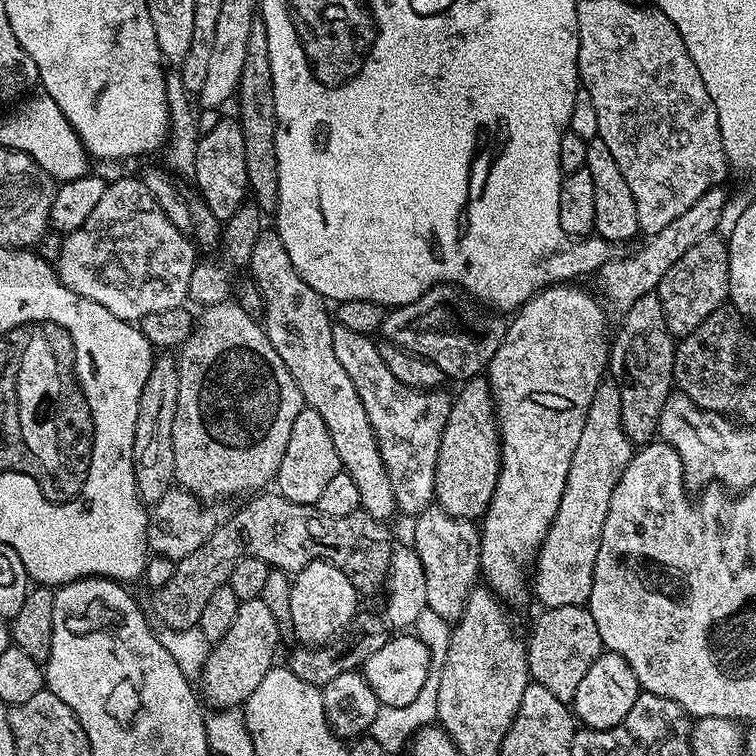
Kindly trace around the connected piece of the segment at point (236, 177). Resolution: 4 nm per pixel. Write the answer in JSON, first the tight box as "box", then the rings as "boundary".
{"box":[195,118,250,221],"boundary":[[[222,118],[210,134],[200,136],[197,142],[195,191],[204,199],[210,214],[226,221],[246,203],[250,196],[246,174],[246,142],[242,138],[239,119]]]}

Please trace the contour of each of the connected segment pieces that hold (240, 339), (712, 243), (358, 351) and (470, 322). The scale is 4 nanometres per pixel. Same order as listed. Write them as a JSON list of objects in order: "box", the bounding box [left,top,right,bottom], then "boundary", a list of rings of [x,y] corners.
[{"box":[174,302,306,502],"boundary":[[[235,302],[209,304],[201,312],[204,313],[195,321],[190,338],[184,343],[176,360],[180,381],[178,382],[178,410],[174,410],[174,470],[176,471],[174,480],[179,487],[191,492],[202,502],[228,502],[224,500],[230,499],[231,496],[240,496],[243,492],[259,493],[275,481],[278,466],[282,466],[282,454],[286,454],[286,442],[290,442],[290,429],[294,426],[294,418],[298,418],[298,414],[306,405],[290,370],[286,370],[286,362],[278,358],[278,350],[264,333],[261,321],[253,313],[242,310],[242,306]]]},{"box":[658,234,730,338],"boundary":[[[713,234],[702,238],[698,246],[690,246],[690,250],[686,250],[686,254],[682,254],[682,258],[678,258],[670,270],[666,270],[666,278],[662,278],[658,289],[670,335],[683,338],[698,330],[698,326],[702,326],[710,314],[729,303],[729,286],[730,258],[727,243],[719,235]]]},{"box":[332,323,453,514],"boundary":[[[333,323],[332,337],[334,338],[334,354],[346,374],[350,374],[350,382],[354,382],[354,390],[358,390],[358,398],[362,398],[362,406],[366,408],[366,418],[370,418],[370,426],[386,468],[386,475],[390,478],[390,487],[394,490],[397,509],[401,513],[417,514],[433,503],[436,491],[434,490],[434,474],[438,462],[438,446],[442,442],[442,430],[446,430],[446,418],[450,418],[450,406],[453,402],[451,395],[447,396],[444,390],[429,390],[423,392],[410,386],[402,386],[394,374],[382,362],[377,341],[372,336],[354,334],[354,330],[346,330],[346,326]]]},{"box":[379,284,507,382],"boundary":[[[435,284],[422,298],[385,311],[379,335],[389,344],[434,362],[445,377],[452,379],[453,376],[456,382],[463,382],[487,369],[494,354],[498,354],[507,329],[503,315],[473,302],[463,288],[455,284]]]}]

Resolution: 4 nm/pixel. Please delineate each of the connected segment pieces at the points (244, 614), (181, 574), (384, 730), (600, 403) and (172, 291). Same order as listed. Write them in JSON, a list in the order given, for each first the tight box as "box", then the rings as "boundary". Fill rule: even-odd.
[{"box":[198,598,280,710],"boundary":[[[259,598],[241,600],[238,614],[234,614],[234,626],[230,626],[223,638],[211,645],[204,668],[199,672],[198,684],[201,684],[203,699],[208,699],[216,710],[235,709],[246,703],[250,694],[254,694],[254,689],[262,683],[266,670],[273,668],[275,660],[272,659],[276,656],[280,639],[280,627],[278,622],[274,622],[274,614],[270,614],[266,602]]]},{"box":[151,490,394,630],"boundary":[[[272,490],[253,495],[249,500],[252,501],[245,508],[233,511],[223,524],[219,524],[214,534],[210,534],[210,538],[202,542],[202,546],[198,546],[194,554],[186,554],[186,558],[175,561],[176,572],[173,577],[164,586],[151,593],[153,612],[151,615],[153,617],[156,615],[163,627],[174,630],[197,627],[202,618],[202,610],[206,607],[206,602],[210,602],[214,590],[225,587],[234,566],[238,566],[242,558],[251,556],[265,560],[273,569],[289,574],[301,572],[307,564],[315,560],[325,560],[338,566],[338,570],[342,570],[342,574],[350,578],[350,582],[360,594],[370,591],[379,580],[381,583],[385,579],[394,547],[387,523],[376,520],[373,516],[367,516],[363,510],[346,514],[346,518],[330,518],[330,514],[322,514],[311,504],[290,502],[285,496]]]},{"box":[370,608,452,754],"boundary":[[[423,608],[418,614],[414,625],[414,635],[420,639],[422,646],[426,646],[431,667],[428,669],[428,677],[422,686],[422,690],[418,690],[418,698],[414,698],[414,702],[408,703],[406,706],[398,706],[397,708],[385,708],[381,706],[378,714],[372,723],[370,734],[384,747],[390,754],[407,745],[411,737],[416,735],[419,728],[427,728],[437,723],[436,715],[438,714],[438,677],[440,676],[440,667],[444,665],[446,658],[446,650],[450,646],[450,634],[452,633],[452,624],[434,614],[430,608]]]},{"box":[530,382,633,608],"boundary":[[[602,382],[590,402],[586,426],[582,426],[582,438],[574,449],[574,458],[570,462],[570,474],[566,478],[566,490],[562,490],[558,514],[548,527],[548,533],[540,543],[540,551],[534,557],[536,573],[531,573],[530,588],[534,596],[541,600],[544,608],[587,605],[590,586],[594,582],[594,558],[598,558],[602,526],[610,510],[610,494],[614,494],[614,486],[618,486],[618,478],[622,478],[622,470],[626,470],[633,451],[632,441],[629,440],[626,430],[622,430],[622,398],[618,386],[615,382]]]},{"box":[54,179,198,322],"boundary":[[[143,179],[116,180],[113,184],[111,181],[105,187],[101,201],[98,202],[98,206],[94,206],[94,214],[90,214],[90,218],[86,218],[86,222],[82,222],[82,226],[78,226],[78,230],[64,236],[62,254],[54,261],[54,267],[56,275],[67,288],[74,290],[74,294],[78,294],[82,298],[90,298],[94,302],[106,306],[106,310],[110,310],[110,314],[114,314],[118,318],[129,322],[139,322],[142,318],[146,318],[146,314],[158,314],[158,310],[174,310],[188,300],[190,274],[198,263],[196,252],[198,253],[197,245],[185,233],[180,232],[178,226],[174,226],[174,222],[170,222],[170,218],[166,218],[166,214],[162,214],[162,206],[158,206],[158,202],[154,202],[150,190],[146,190]]]}]

